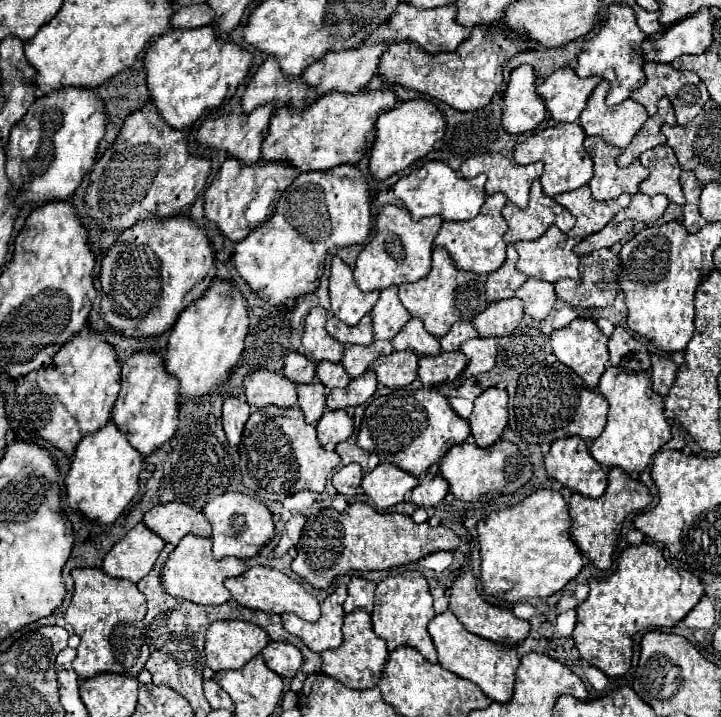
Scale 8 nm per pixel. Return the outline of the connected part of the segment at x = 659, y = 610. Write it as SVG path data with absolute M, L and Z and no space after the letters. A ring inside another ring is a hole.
M642 543L642 545L632 545L632 547L624 549L618 557L616 571L608 579L590 579L588 585L590 585L590 595L576 609L578 621L576 621L572 637L574 637L574 643L576 643L582 659L586 659L590 665L598 667L600 671L604 671L610 679L620 677L630 669L632 641L640 629L644 629L644 627L648 627L648 629L674 627L680 619L684 619L694 609L694 605L704 595L702 581L688 569L672 567L672 563L666 561L662 551L654 543Z

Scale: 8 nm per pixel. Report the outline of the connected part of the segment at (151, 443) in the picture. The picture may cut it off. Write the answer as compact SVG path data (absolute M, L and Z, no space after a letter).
M138 351L122 363L122 389L112 409L112 421L128 435L128 441L144 455L164 445L178 427L176 379L164 371L164 359L156 351Z

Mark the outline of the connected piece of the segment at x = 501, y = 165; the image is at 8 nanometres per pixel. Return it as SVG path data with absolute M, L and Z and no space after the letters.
M484 153L468 157L460 165L462 177L476 177L480 173L488 175L486 181L488 195L502 191L514 205L524 209L528 205L528 193L532 181L542 175L542 163L536 161L530 165L516 165L502 153Z

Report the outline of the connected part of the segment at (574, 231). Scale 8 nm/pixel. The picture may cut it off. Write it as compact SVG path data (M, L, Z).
M584 185L570 193L556 195L554 201L576 217L576 225L568 231L568 237L586 237L610 223L612 217L630 203L630 195L620 195L620 201L598 201L592 197L590 187Z

